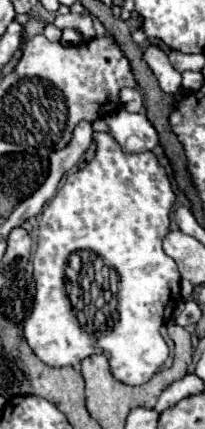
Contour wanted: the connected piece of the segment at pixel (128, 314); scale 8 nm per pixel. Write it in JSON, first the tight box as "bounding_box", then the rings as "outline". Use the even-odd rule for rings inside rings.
{"bounding_box":[24,133,180,385],"outline":[[[94,133],[94,141],[96,141],[96,157],[84,169],[68,175],[62,189],[52,197],[52,201],[42,211],[38,247],[32,261],[36,279],[36,297],[32,315],[24,323],[24,337],[40,361],[56,367],[78,365],[84,357],[100,353],[102,349],[102,353],[110,361],[110,371],[118,381],[128,385],[142,385],[152,379],[152,375],[164,365],[164,361],[170,355],[170,347],[160,335],[160,327],[172,317],[172,311],[178,303],[180,275],[176,263],[164,253],[162,239],[170,231],[170,211],[172,205],[176,203],[176,193],[166,175],[166,169],[158,163],[152,151],[124,153],[108,133]],[[82,249],[96,251],[108,267],[116,269],[120,277],[116,293],[118,319],[104,333],[104,337],[96,337],[80,325],[80,321],[72,311],[68,293],[64,289],[66,281],[64,267],[68,263],[68,257],[72,251]]]}

